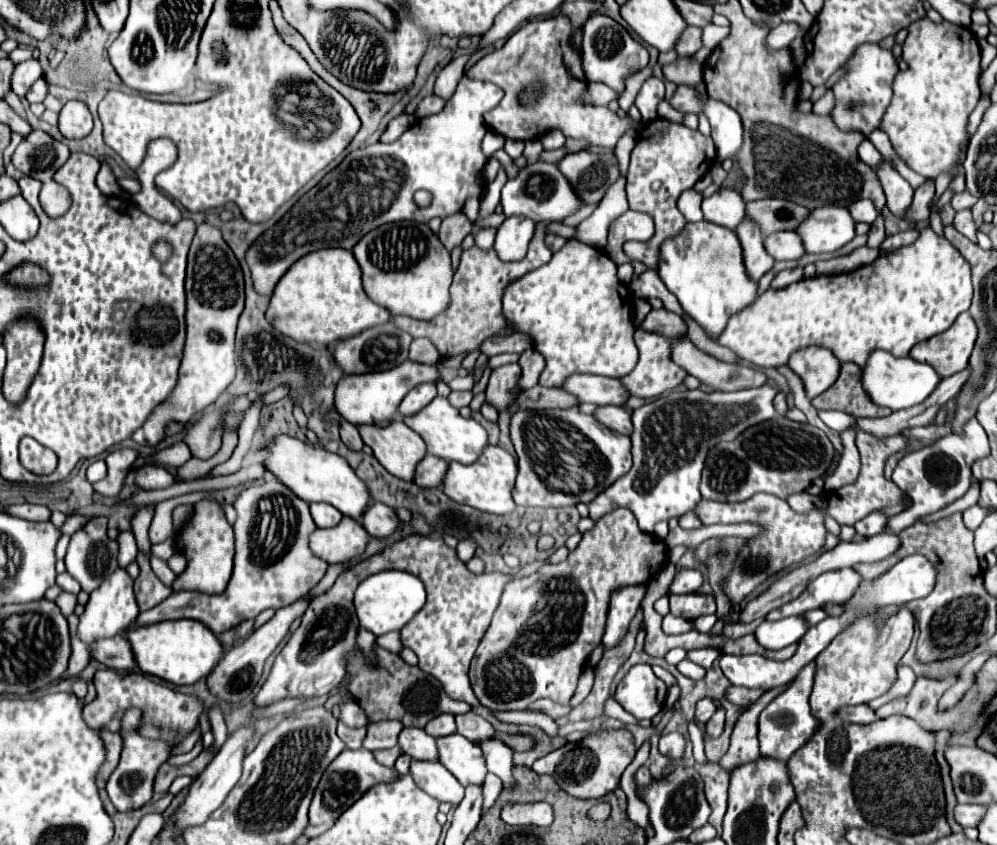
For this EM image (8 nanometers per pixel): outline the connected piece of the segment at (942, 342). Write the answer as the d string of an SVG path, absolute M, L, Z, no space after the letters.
M965 311L955 319L955 323L943 331L943 335L935 335L909 351L909 357L915 361L929 363L941 377L955 375L967 367L971 347L977 339L977 327L971 315Z

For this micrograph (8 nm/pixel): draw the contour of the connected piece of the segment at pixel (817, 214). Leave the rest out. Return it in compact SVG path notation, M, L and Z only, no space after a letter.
M819 207L795 229L807 253L833 253L855 237L855 221L843 207Z

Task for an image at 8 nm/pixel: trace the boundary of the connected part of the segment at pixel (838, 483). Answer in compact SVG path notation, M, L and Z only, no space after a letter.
M855 427L843 431L841 437L843 437L845 451L841 455L841 461L839 461L839 467L835 469L835 473L825 479L825 491L835 491L847 483L853 483L859 475L859 469L861 469L859 451L855 447Z

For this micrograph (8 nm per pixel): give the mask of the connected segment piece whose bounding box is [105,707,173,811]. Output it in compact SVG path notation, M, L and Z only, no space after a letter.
M129 709L125 711L125 715L121 717L121 739L123 739L123 751L121 751L121 759L119 765L115 767L115 771L111 773L111 777L107 779L105 791L111 799L111 803L115 805L117 811L131 811L131 809L139 809L143 807L147 801L151 801L153 797L153 781L155 775L159 771L159 767L163 763L167 763L167 759L171 757L173 745L163 741L163 739L151 739L151 737L143 737L139 733L139 727L143 723L143 713L139 709Z

